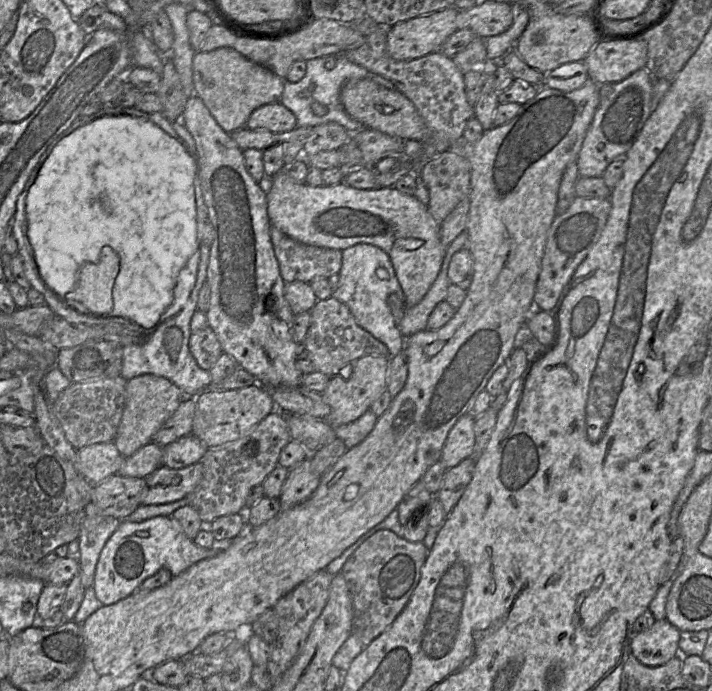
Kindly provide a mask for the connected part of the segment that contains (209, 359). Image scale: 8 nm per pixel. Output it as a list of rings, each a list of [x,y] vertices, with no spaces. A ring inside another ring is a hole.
[[[209,326],[203,330],[191,332],[189,350],[198,366],[208,372],[223,353],[216,334]]]

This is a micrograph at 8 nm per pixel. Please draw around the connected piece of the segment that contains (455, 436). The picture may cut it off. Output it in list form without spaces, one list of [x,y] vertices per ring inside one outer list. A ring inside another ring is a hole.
[[[465,414],[449,431],[440,459],[448,469],[476,456],[474,423],[475,418]]]

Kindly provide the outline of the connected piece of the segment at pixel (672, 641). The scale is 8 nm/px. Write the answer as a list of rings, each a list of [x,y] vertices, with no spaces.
[[[667,619],[656,620],[649,629],[634,635],[630,652],[646,666],[664,665],[679,654],[680,632]]]

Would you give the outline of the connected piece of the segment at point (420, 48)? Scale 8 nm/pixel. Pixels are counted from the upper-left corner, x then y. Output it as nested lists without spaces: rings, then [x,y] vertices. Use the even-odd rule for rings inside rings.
[[[454,6],[421,15],[389,27],[386,36],[386,50],[395,60],[412,60],[437,52],[441,44],[457,29],[456,17],[459,10]]]

